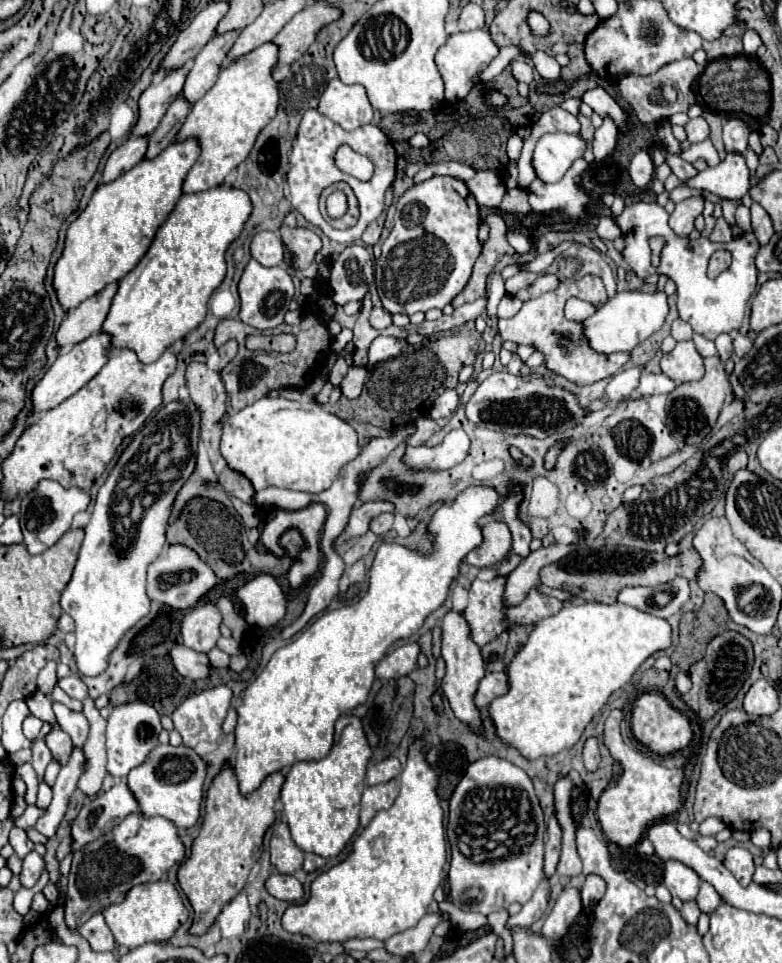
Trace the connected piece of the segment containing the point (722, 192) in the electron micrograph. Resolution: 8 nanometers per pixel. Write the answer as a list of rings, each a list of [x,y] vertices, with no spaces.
[[[724,159],[720,165],[708,167],[686,183],[724,199],[740,201],[750,189],[750,171],[746,167],[746,159]]]

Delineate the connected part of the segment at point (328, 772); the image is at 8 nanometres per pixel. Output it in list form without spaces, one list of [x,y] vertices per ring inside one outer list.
[[[342,715],[335,723],[332,749],[320,761],[300,761],[292,765],[282,785],[280,801],[292,833],[292,839],[304,853],[316,853],[320,857],[340,855],[348,841],[360,827],[360,797],[364,791],[366,765],[372,748],[368,745],[358,717]]]

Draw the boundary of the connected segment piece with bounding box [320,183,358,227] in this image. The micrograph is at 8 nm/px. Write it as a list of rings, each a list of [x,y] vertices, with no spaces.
[[[334,183],[334,185],[330,185],[330,187],[326,187],[324,191],[322,191],[322,197],[320,197],[320,209],[324,211],[326,209],[326,197],[332,193],[332,191],[336,191],[336,189],[342,189],[344,193],[346,193],[346,197],[348,197],[348,211],[344,213],[344,217],[340,217],[340,219],[330,219],[330,217],[326,217],[326,221],[332,225],[332,227],[338,227],[338,225],[356,225],[356,221],[358,221],[358,201],[356,201],[356,197],[354,197],[354,193],[352,193],[352,189],[350,189],[350,185],[348,183]]]

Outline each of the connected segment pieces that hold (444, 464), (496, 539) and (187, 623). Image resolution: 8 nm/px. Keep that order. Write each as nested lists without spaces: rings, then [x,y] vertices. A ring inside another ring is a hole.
[[[454,429],[442,439],[440,445],[434,447],[408,445],[402,461],[414,471],[444,471],[464,461],[468,449],[470,449],[468,435],[462,429]]]
[[[492,521],[484,525],[484,543],[468,553],[466,561],[476,567],[492,567],[508,557],[512,549],[512,535],[506,523]]]
[[[214,603],[190,609],[182,619],[182,643],[194,651],[208,653],[220,637],[222,615]]]

